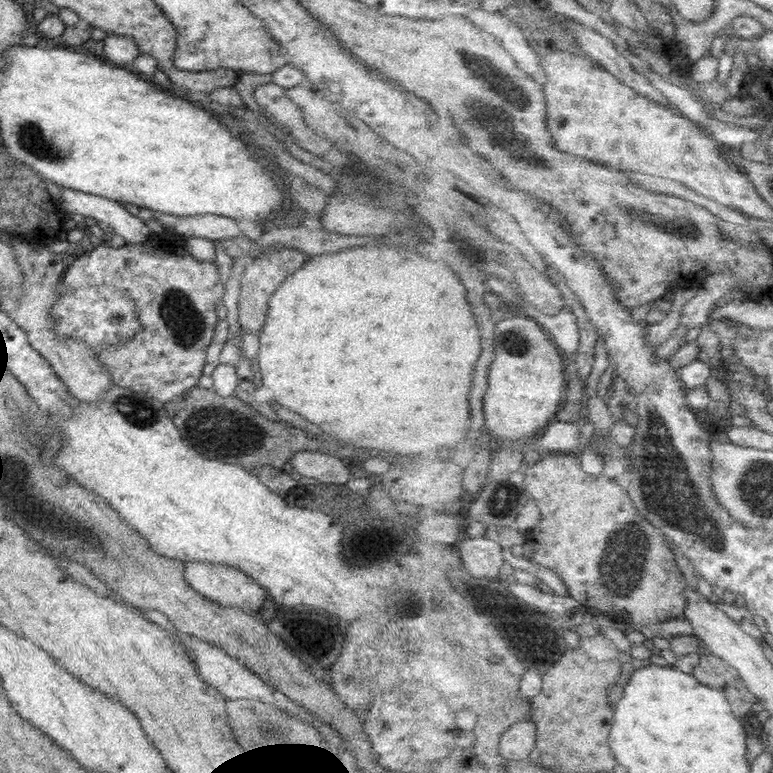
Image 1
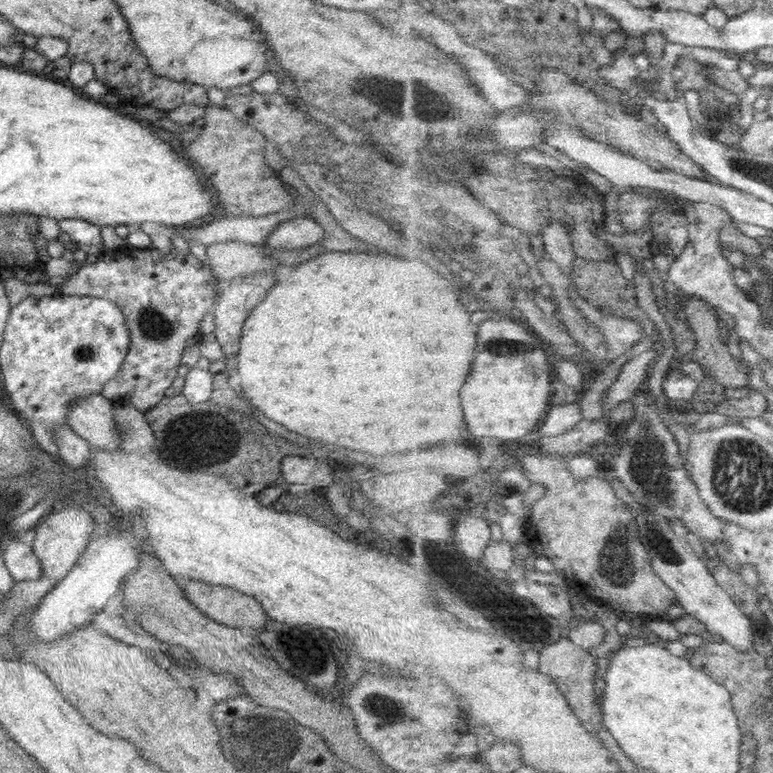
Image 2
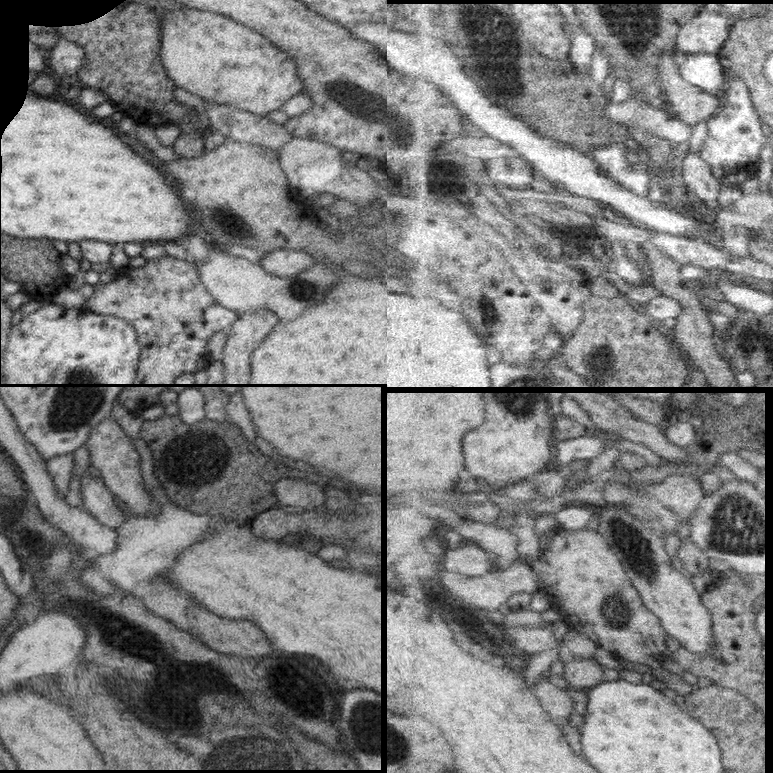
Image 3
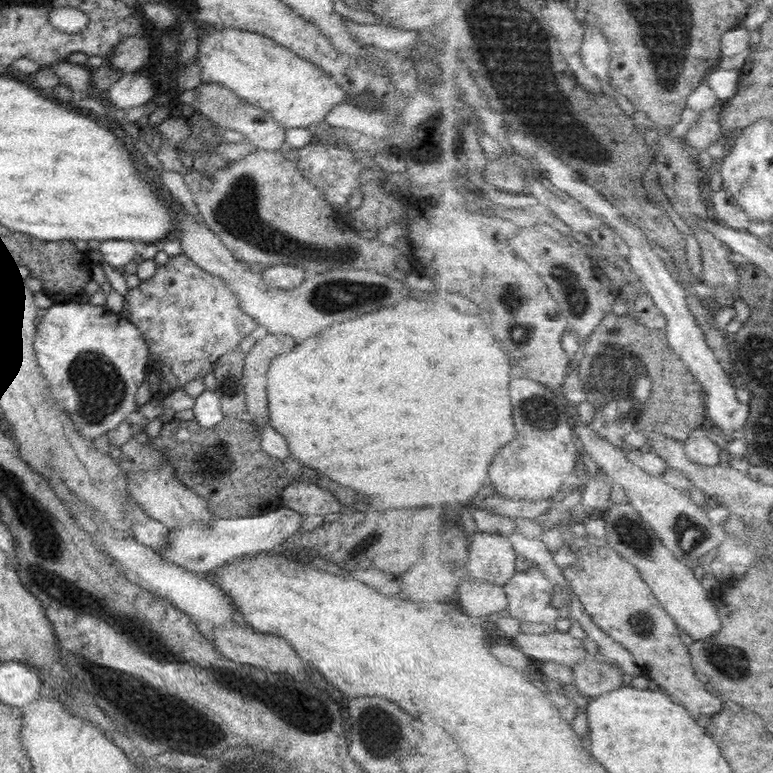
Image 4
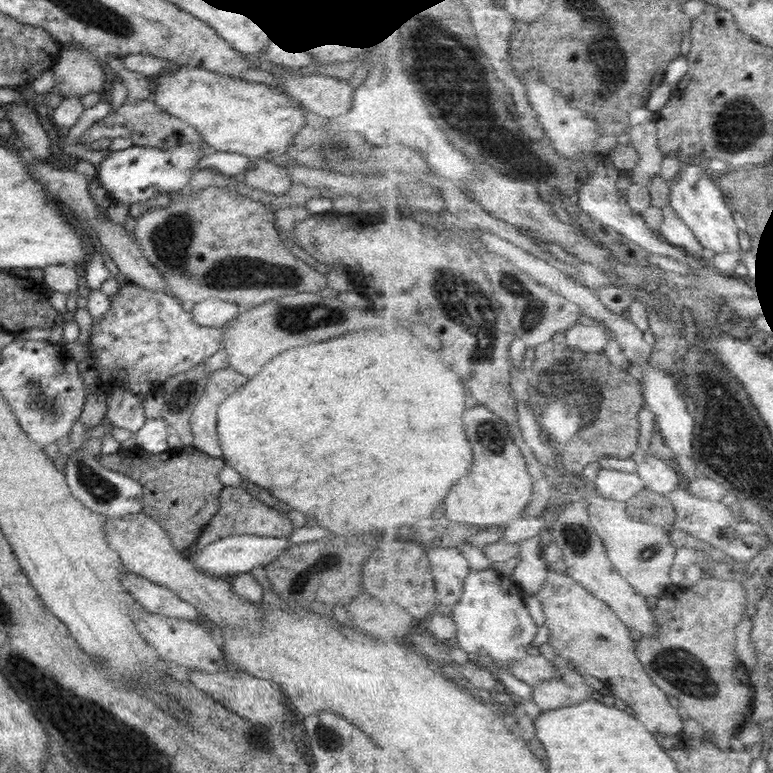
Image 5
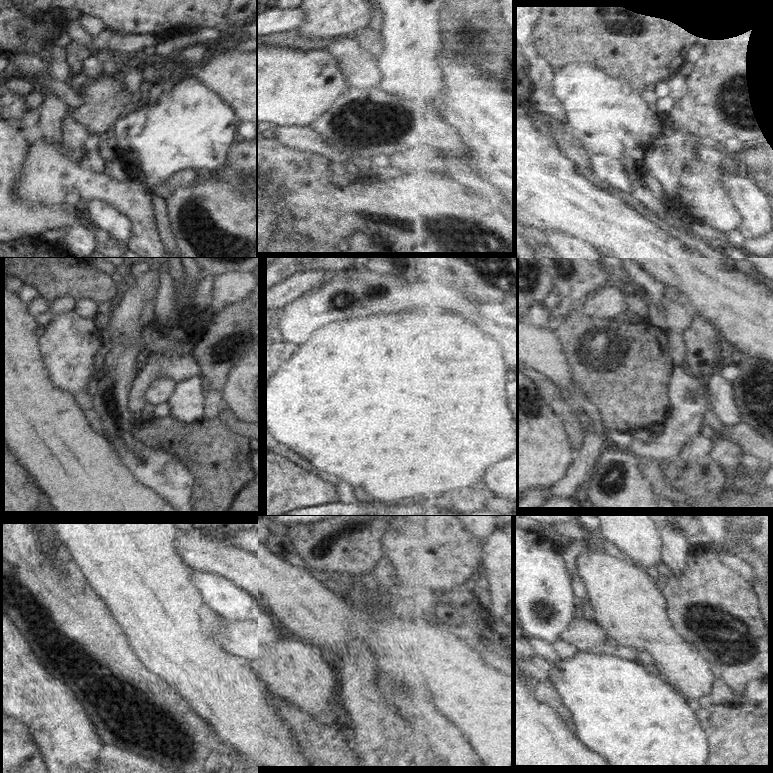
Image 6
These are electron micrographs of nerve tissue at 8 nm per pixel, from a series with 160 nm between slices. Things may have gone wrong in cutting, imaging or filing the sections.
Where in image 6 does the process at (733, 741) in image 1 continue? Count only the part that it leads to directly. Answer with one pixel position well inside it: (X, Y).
(646, 729)

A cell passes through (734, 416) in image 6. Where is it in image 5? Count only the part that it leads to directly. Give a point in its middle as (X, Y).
(677, 425)

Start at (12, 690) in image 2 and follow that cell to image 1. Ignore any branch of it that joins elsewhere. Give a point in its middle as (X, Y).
(100, 734)

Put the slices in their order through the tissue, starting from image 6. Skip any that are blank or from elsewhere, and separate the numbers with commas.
6, 5, 4, 3, 2, 1

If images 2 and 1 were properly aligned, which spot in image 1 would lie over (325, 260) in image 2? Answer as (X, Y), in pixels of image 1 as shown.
(350, 256)

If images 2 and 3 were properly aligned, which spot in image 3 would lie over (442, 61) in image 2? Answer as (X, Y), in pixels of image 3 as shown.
(457, 95)

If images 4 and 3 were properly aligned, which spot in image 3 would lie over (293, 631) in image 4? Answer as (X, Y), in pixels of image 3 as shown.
(278, 623)

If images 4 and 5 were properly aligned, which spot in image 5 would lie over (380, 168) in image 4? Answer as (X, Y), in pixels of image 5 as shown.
(324, 192)

